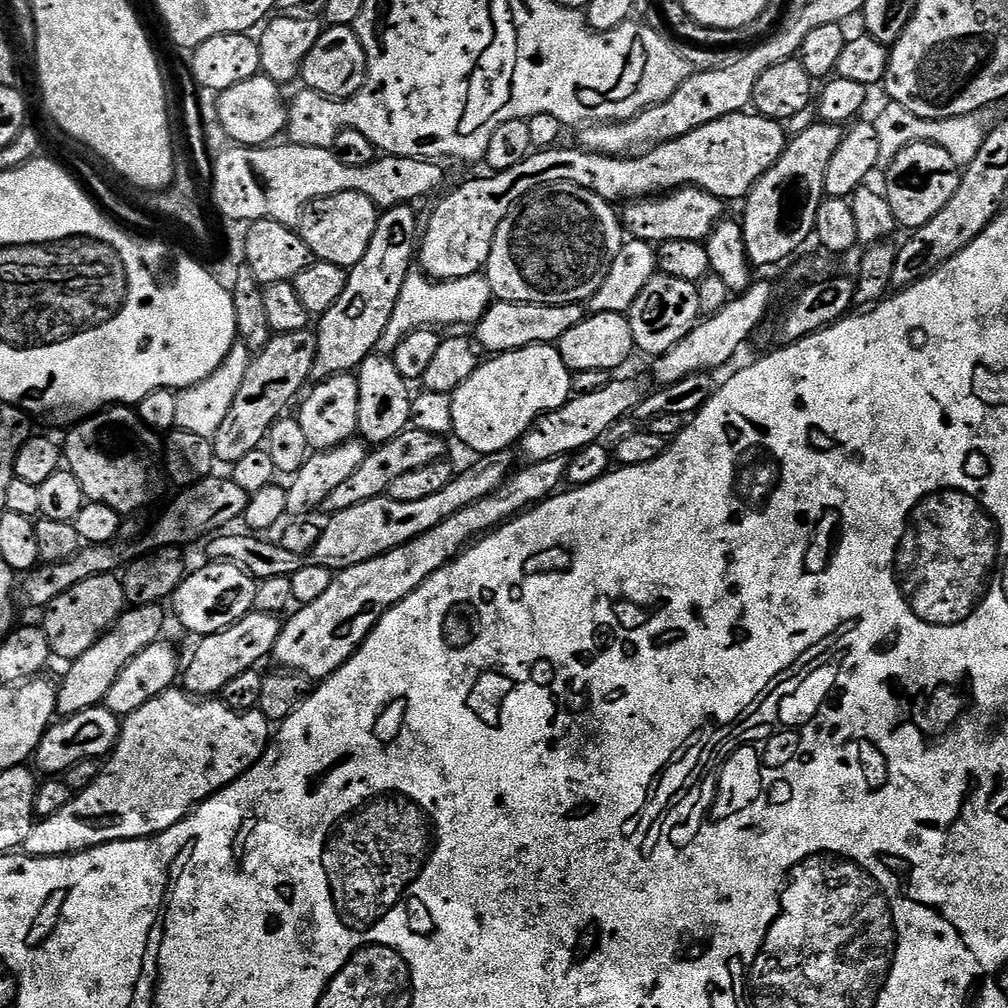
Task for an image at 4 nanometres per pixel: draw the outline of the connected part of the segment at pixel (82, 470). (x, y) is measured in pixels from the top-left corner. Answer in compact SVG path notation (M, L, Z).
M128 406L109 407L77 424L80 425L62 444L67 471L82 482L84 495L91 503L105 504L121 514L136 514L143 504L151 502L160 484L160 476L162 480L157 437Z

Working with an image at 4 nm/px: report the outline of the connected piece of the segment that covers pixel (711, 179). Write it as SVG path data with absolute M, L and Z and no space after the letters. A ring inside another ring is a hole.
M745 110L735 112L726 118L718 118L714 122L706 122L706 126L698 126L698 130L690 130L682 138L674 138L670 142L651 148L648 152L631 156L603 156L601 152L585 152L579 146L573 148L545 148L533 151L518 166L505 172L492 172L481 180L468 180L461 188L456 188L432 214L432 218L422 234L422 245L418 250L418 262L424 266L423 271L434 280L457 280L467 276L475 276L487 265L490 250L494 246L494 238L498 234L498 226L507 218L512 209L535 188L547 184L573 184L582 186L603 200L616 202L619 196L628 198L655 198L661 194L676 191L678 188L705 188L710 194L719 196L725 202L743 201L752 188L778 162L786 147L786 128L779 120L771 120L759 114Z

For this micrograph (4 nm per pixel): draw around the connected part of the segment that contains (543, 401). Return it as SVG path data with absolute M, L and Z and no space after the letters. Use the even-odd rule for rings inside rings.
M535 344L519 348L513 352L502 352L485 359L479 368L470 374L466 382L457 392L451 393L454 422L452 432L472 452L480 452L481 457L493 456L495 452L503 452L519 445L529 428L546 415L547 412L557 412L573 395L573 373L568 371L559 347L551 344Z

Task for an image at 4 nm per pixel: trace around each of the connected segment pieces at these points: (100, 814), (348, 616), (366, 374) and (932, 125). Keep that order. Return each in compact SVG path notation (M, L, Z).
M183 690L163 692L158 698L146 702L146 706L142 706L128 716L123 717L120 740L107 757L100 777L86 790L75 793L70 803L62 806L62 810L58 810L58 814L33 823L32 829L30 830L30 838L26 838L23 851L30 856L72 856L76 852L84 852L88 848L97 848L110 842L118 842L119 840L146 840L157 836L160 832L170 830L170 826L174 826L179 820L183 820L189 812L203 804L215 792L221 792L227 784L233 784L243 772L249 772L257 764L260 757L264 755L264 749L270 743L270 732L268 736L268 728L270 728L270 721L258 710L235 712L220 698L197 698Z
M566 456L529 463L522 472L515 471L498 490L434 526L434 530L370 562L362 562L362 566L350 566L345 572L335 573L330 590L326 590L318 602L305 604L287 617L280 637L276 639L274 660L280 663L277 665L284 670L300 672L314 682L323 682L333 676L360 649L376 623L394 605L418 590L422 582L444 565L452 563L477 538L559 493L568 479L569 463Z
M373 354L367 356L358 369L358 410L360 411L359 435L369 445L379 446L398 438L412 424L412 392L409 381L398 374L391 355Z
M891 102L885 103L885 108L874 117L874 123L878 130L878 143L881 165L891 164L894 157L902 154L906 146L911 144L933 144L942 146L950 158L961 166L967 166L978 158L978 150L982 150L982 142L988 136L988 129L992 127L994 120L987 115L987 111L971 112L962 114L954 118L942 118L941 120L931 120L930 118L918 118L918 114L910 114L906 106L898 106Z

